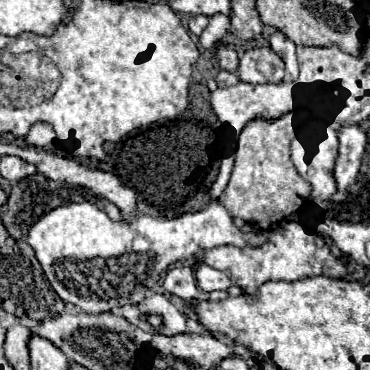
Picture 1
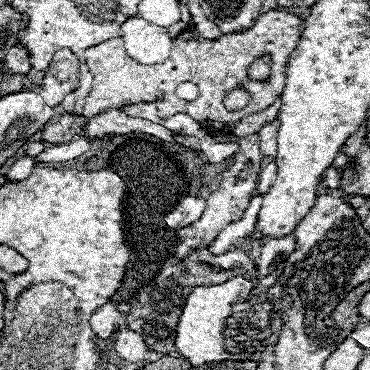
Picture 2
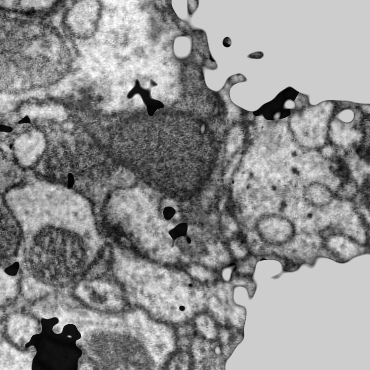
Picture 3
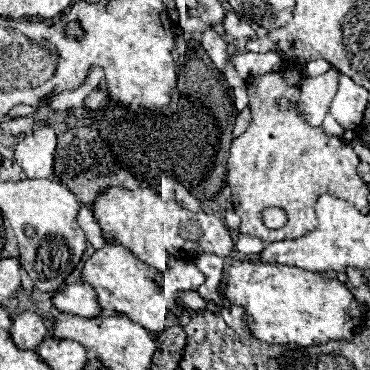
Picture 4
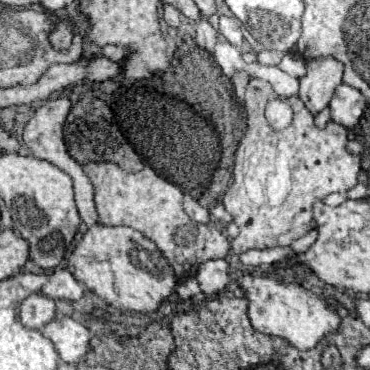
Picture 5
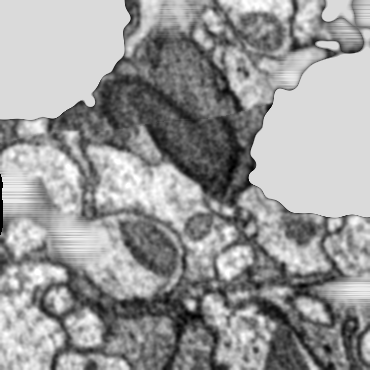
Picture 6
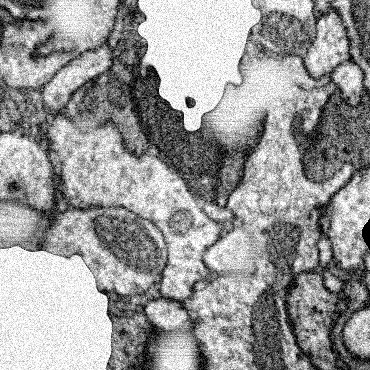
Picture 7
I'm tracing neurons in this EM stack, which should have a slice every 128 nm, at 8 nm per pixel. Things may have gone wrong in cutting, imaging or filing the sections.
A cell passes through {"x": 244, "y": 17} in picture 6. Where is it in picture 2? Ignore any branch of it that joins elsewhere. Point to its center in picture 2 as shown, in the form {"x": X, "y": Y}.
{"x": 2, "y": 130}

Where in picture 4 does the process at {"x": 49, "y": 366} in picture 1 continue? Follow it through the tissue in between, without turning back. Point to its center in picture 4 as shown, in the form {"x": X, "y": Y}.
{"x": 66, "y": 358}

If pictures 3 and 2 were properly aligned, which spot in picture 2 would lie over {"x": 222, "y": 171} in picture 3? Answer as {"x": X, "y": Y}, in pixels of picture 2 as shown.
{"x": 167, "y": 137}

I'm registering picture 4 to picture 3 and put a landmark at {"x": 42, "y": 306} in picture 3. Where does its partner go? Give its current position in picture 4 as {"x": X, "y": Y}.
{"x": 40, "y": 317}

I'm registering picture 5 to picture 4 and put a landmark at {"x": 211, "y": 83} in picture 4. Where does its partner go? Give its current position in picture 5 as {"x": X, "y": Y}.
{"x": 209, "y": 94}

